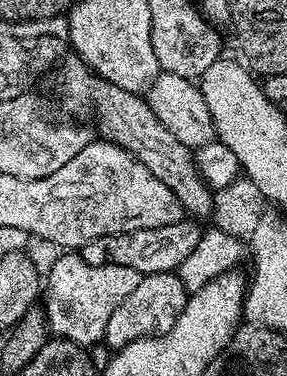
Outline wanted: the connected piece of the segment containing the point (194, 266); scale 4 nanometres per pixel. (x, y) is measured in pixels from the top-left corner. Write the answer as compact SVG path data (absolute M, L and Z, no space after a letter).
M240 176L232 184L224 188L213 191L214 212L212 222L215 222L222 230L207 229L202 235L202 239L196 244L192 256L184 260L178 267L176 273L182 280L187 291L193 292L200 289L204 284L208 284L218 274L225 274L226 271L235 269L239 264L238 257L244 254L244 246L234 238L249 239L251 234L256 232L260 220L264 217L264 199L260 188L252 184L252 180L245 176Z

